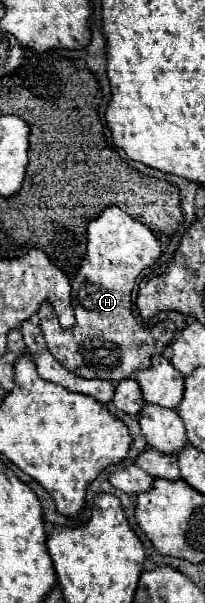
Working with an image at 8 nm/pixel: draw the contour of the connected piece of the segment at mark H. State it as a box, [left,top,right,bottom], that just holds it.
[38,206,174,380]

